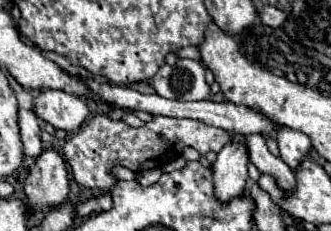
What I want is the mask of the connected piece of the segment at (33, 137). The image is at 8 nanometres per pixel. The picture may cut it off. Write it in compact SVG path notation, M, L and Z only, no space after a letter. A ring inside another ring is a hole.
M19 110L19 134L25 146L25 154L37 158L43 152L41 146L41 128L39 128L39 118L31 110Z

